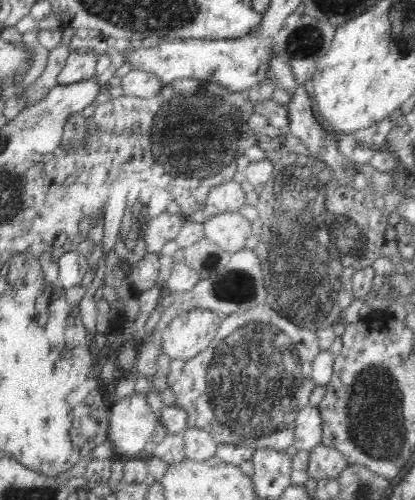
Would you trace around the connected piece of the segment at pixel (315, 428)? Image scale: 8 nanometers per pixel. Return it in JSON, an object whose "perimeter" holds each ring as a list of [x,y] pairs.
{"perimeter":[[[313,400],[296,415],[293,424],[293,452],[297,455],[303,455],[321,443],[322,417]]]}

